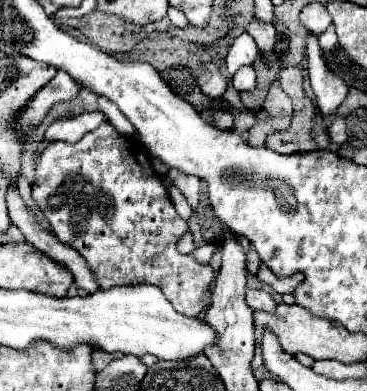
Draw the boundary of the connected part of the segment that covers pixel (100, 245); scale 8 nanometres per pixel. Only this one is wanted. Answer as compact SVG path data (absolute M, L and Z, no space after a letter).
M109 120L101 122L99 128L87 132L79 142L51 142L41 152L39 164L35 168L33 200L43 210L49 220L53 234L75 248L89 264L91 272L101 290L127 284L153 284L159 286L165 298L173 304L177 312L185 316L197 316L205 306L209 306L209 282L213 280L213 268L195 262L191 256L177 252L177 240L189 230L187 220L183 220L167 194L163 180L155 174L153 166L141 166L131 150L131 142L125 140L111 126Z

